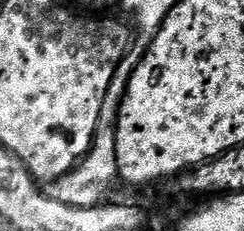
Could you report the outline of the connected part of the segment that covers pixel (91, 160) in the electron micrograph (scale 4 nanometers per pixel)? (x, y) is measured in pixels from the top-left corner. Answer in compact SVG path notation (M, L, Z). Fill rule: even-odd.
M133 50L126 51L120 65L113 71L112 83L101 105L99 120L96 121L96 133L93 135L93 145L89 153L64 177L53 179L45 184L44 192L50 200L63 202L64 205L72 205L76 208L98 207L107 200L105 198L111 193L114 183L117 184L120 177L118 174L119 159L116 153L119 111L127 93L128 81L131 80L132 73L139 67L142 60L141 54L134 54Z

